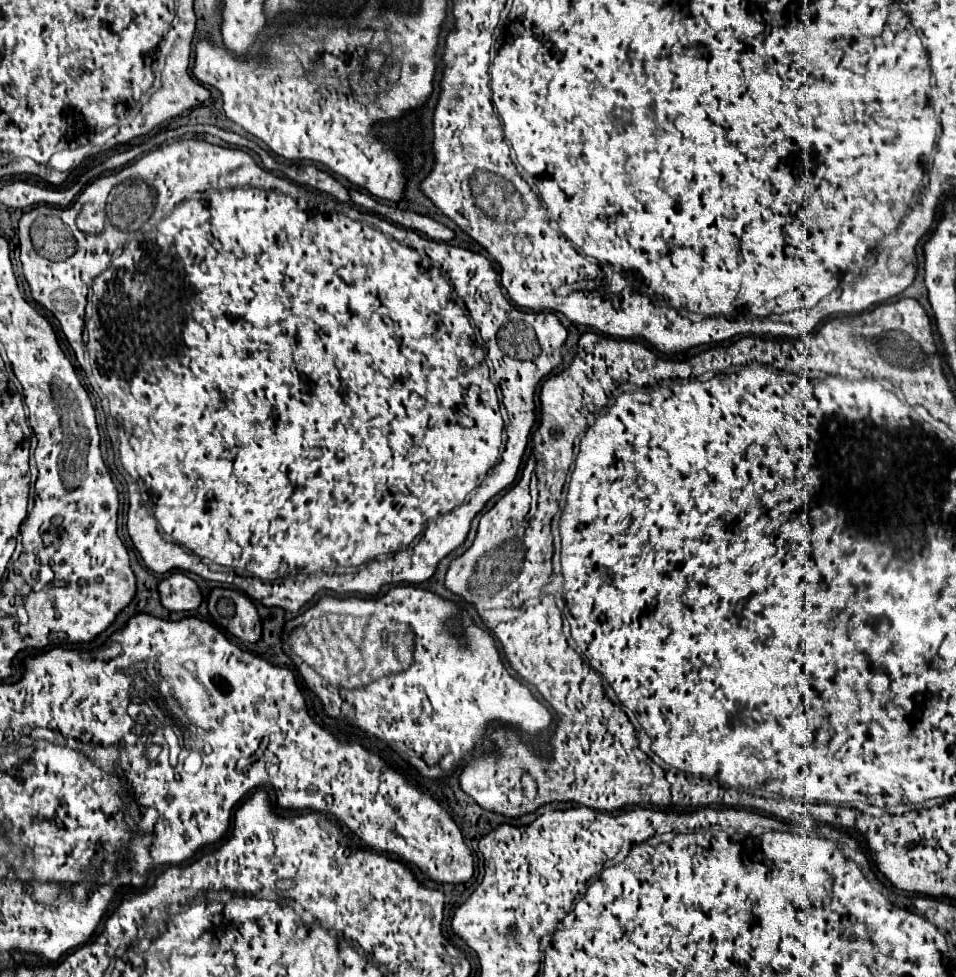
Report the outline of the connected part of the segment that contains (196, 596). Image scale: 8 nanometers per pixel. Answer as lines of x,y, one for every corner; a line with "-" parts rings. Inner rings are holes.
172,572
164,580
160,580
158,594
162,606
174,612
196,610
202,600
198,584
192,578
188,578
184,572

